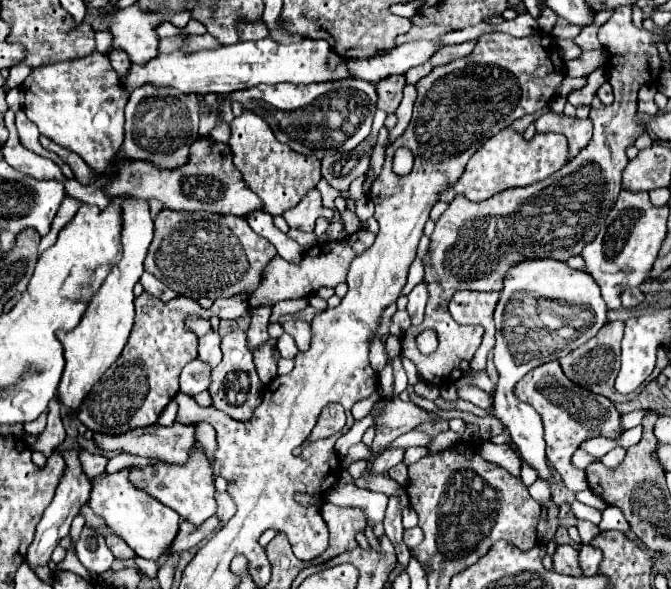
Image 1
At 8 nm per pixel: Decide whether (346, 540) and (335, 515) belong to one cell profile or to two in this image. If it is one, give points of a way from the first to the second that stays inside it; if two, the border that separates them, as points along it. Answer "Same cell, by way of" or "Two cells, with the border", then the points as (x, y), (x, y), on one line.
Same cell, by way of (343, 537)

